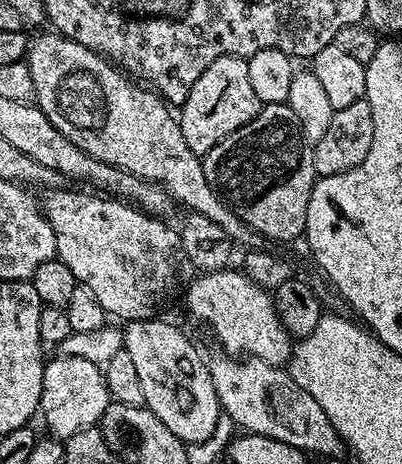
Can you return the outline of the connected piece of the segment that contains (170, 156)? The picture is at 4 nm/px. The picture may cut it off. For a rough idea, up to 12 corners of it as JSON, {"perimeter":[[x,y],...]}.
{"perimeter":[[55,30],[29,43],[34,103],[86,154],[161,184],[263,249],[210,186],[173,109]]}

